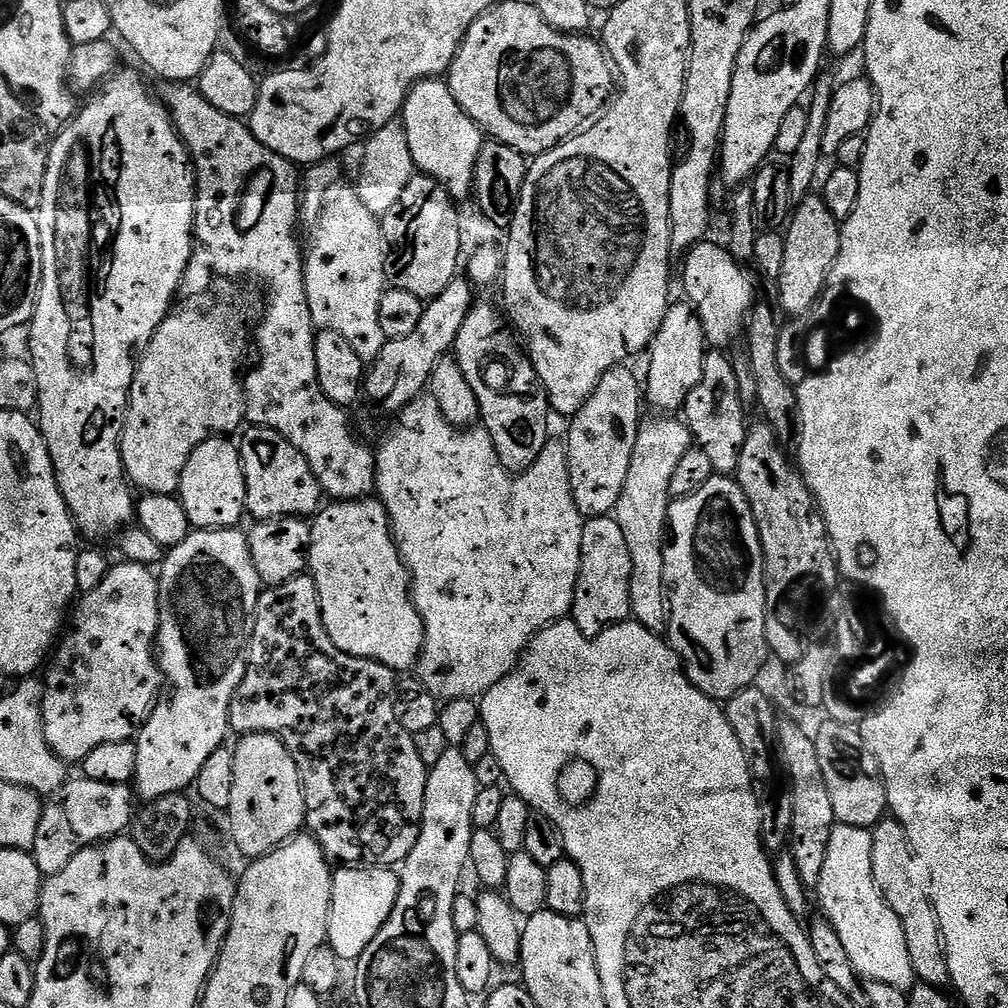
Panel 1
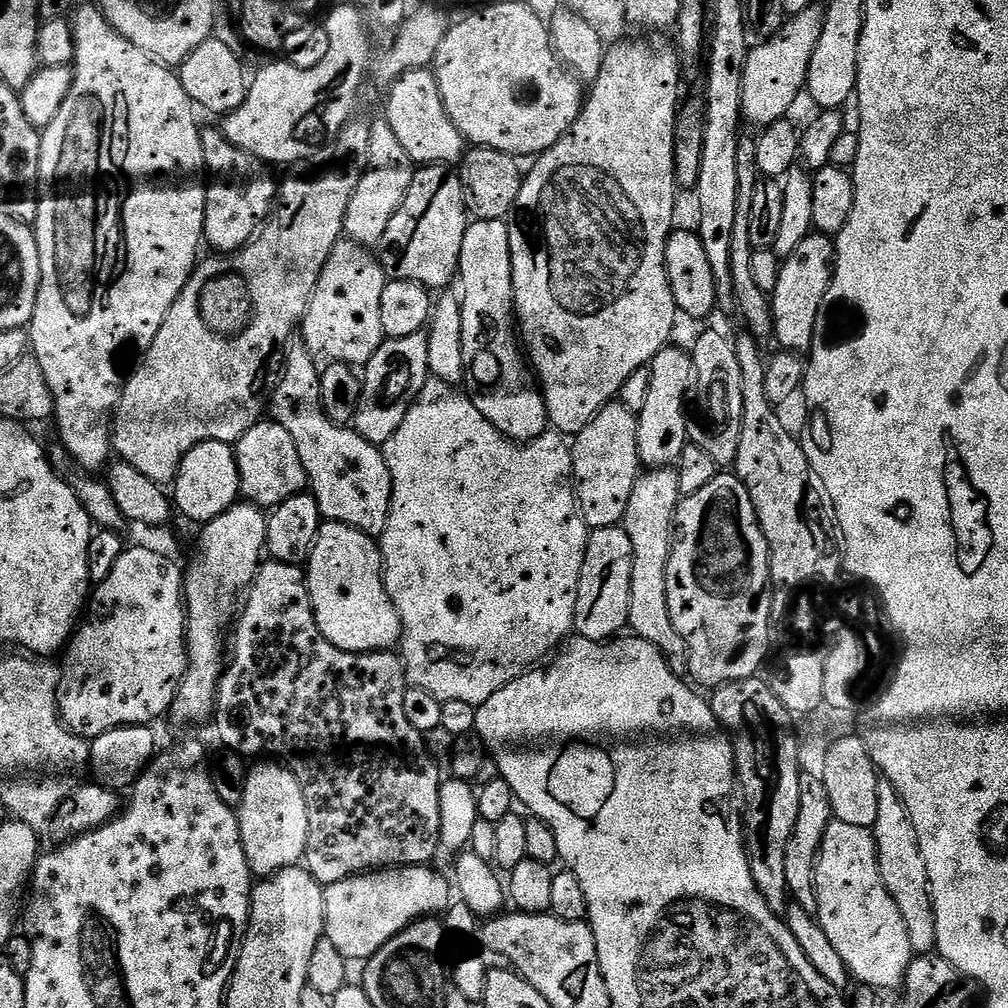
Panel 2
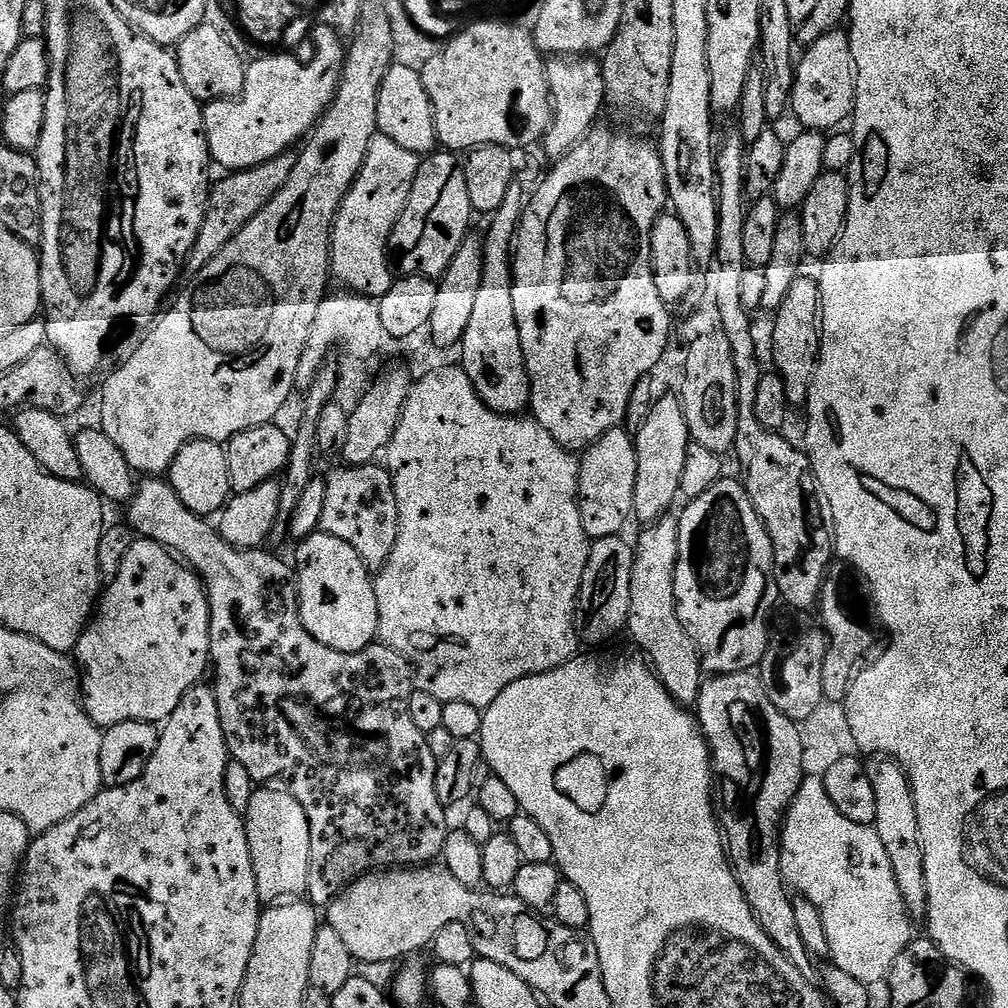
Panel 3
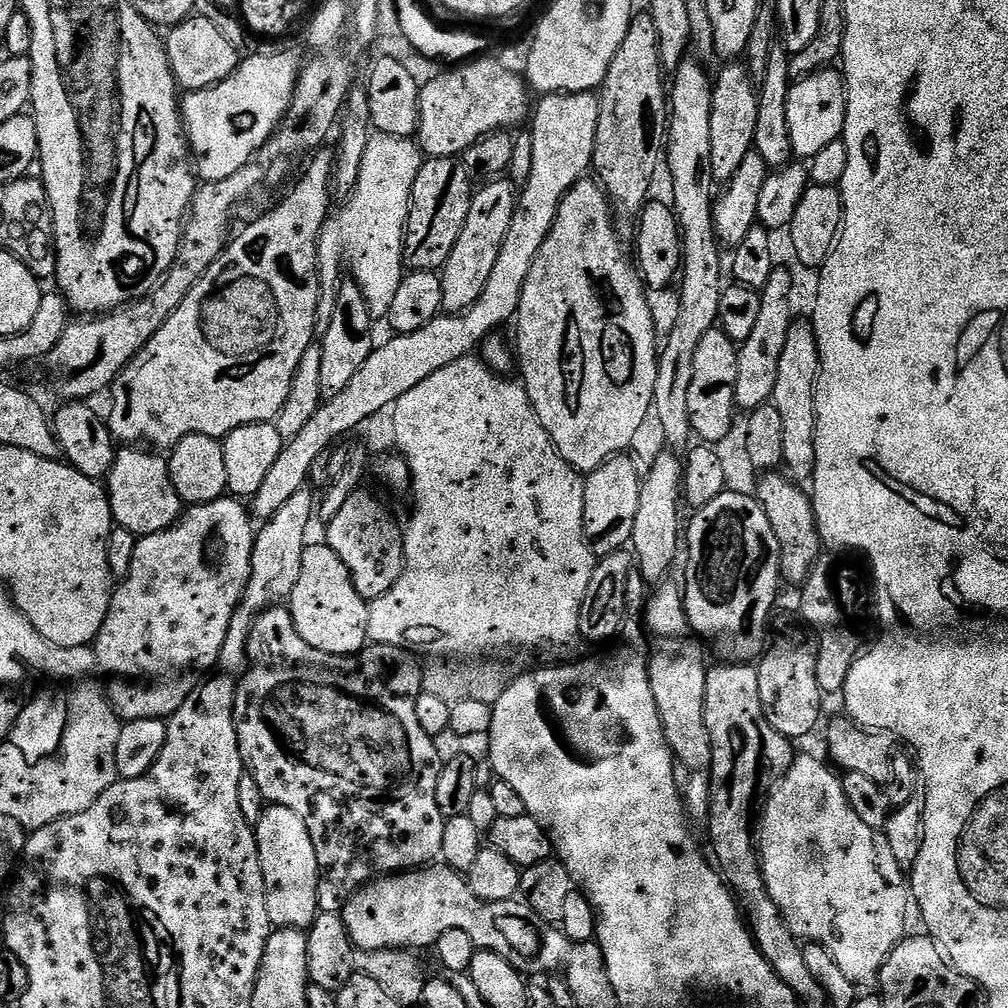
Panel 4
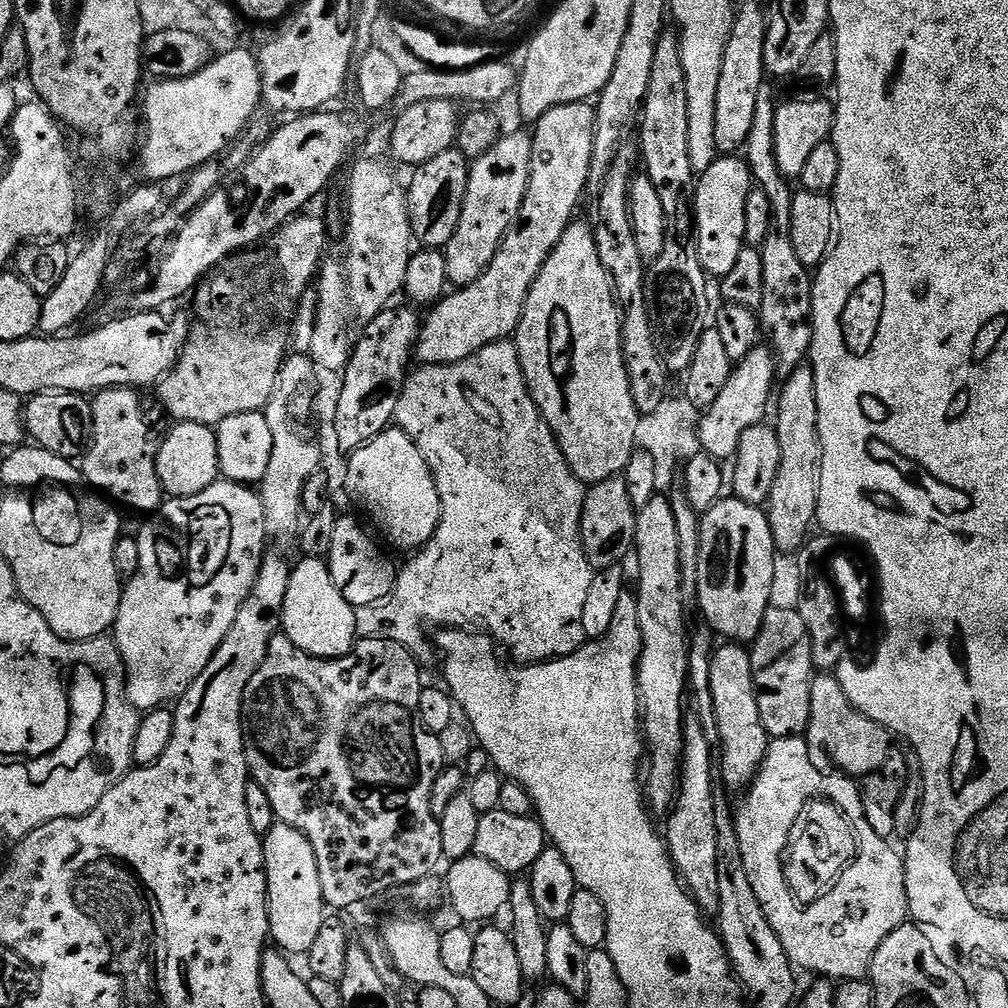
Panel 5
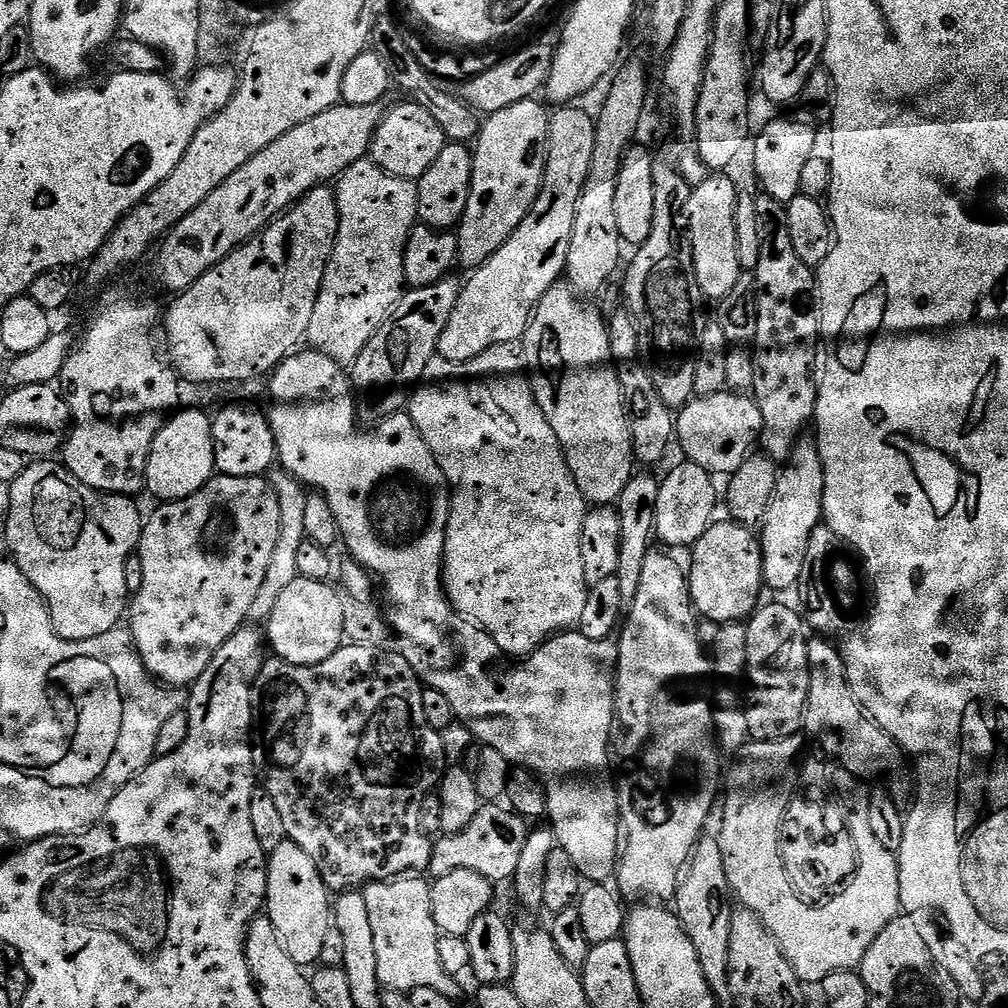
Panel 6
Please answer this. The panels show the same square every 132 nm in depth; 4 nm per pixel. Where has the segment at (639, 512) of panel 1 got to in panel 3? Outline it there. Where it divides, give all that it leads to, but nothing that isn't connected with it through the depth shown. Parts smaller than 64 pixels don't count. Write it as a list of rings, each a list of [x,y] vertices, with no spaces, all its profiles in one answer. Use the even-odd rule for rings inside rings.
[[[669,514],[660,517],[655,524],[645,527],[640,541],[635,541],[634,551],[636,561],[632,567],[630,578],[630,614],[626,625],[627,635],[632,635],[632,640],[641,648],[639,651],[650,661],[655,673],[666,686],[679,704],[685,706],[695,705],[700,697],[700,686],[706,673],[700,662],[700,652],[688,635],[684,633],[682,622],[678,622],[678,610],[674,598],[674,578],[676,577],[676,563],[680,557],[678,542],[680,541],[680,521],[675,515]]]

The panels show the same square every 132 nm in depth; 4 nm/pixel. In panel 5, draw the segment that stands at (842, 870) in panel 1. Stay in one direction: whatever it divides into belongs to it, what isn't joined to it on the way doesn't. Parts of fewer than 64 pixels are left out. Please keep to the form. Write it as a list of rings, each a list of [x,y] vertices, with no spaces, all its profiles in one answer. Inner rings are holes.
[[[777,736],[769,743],[755,780],[743,793],[744,801],[734,812],[742,862],[762,906],[762,914],[766,914],[766,922],[774,926],[774,934],[778,934],[778,942],[782,942],[782,950],[786,950],[793,966],[836,982],[863,980],[872,971],[872,959],[878,946],[909,919],[904,858],[888,845],[891,843],[885,837],[874,834],[870,822],[866,822],[857,781],[852,779],[844,784],[844,776],[827,780],[822,768],[812,761],[812,755],[813,749],[804,736]],[[808,792],[828,792],[828,796],[835,797],[852,817],[860,840],[864,840],[856,868],[852,868],[852,872],[840,880],[839,888],[816,907],[790,905],[779,873],[784,836],[788,836],[788,828],[792,828],[792,820],[796,820]]]

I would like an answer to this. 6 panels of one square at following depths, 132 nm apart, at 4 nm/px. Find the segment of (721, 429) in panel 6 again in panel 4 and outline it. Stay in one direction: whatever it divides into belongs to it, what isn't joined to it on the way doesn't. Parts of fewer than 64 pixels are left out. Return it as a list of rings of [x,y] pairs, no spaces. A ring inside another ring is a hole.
[[[780,266],[773,267],[764,288],[759,289],[762,307],[750,338],[738,344],[738,382],[736,383],[736,407],[751,410],[771,401],[774,382],[778,382],[778,362],[786,346],[786,334],[794,323],[792,316],[792,276]]]

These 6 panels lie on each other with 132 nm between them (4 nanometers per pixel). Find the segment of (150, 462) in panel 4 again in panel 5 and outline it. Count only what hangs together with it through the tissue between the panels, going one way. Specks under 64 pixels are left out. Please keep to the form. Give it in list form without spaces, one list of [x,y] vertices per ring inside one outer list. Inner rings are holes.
[[[105,388],[104,391],[95,393],[91,401],[92,442],[82,457],[82,475],[97,493],[115,502],[121,509],[129,508],[132,512],[152,514],[164,503],[166,493],[160,485],[156,465],[158,436],[156,440],[156,432],[148,421],[148,412],[144,409],[144,400],[140,396],[143,395],[135,388]]]

